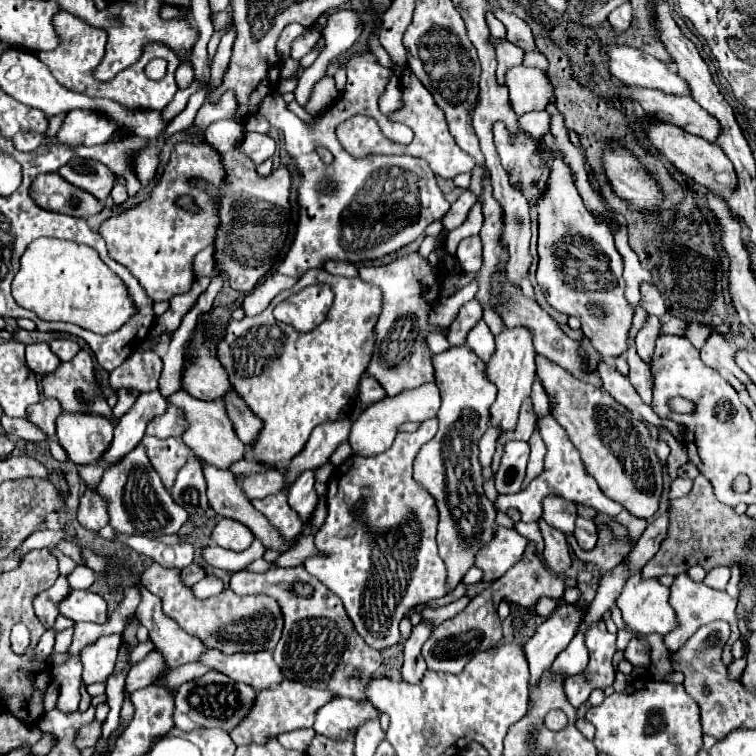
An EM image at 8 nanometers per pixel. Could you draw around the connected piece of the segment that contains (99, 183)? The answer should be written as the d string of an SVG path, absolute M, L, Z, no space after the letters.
M71 158L69 164L65 164L59 174L73 186L87 190L89 194L97 196L97 200L105 200L115 184L113 172L97 162L97 160L85 160L85 158Z

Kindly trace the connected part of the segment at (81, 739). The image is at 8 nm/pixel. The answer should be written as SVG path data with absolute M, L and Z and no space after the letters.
M91 722L91 724L83 726L83 728L77 732L75 744L77 744L79 748L87 748L87 746L93 746L99 736L101 736L101 724L99 724L99 722Z

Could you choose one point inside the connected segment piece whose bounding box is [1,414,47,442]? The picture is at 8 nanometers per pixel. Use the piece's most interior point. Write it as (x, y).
(24, 429)

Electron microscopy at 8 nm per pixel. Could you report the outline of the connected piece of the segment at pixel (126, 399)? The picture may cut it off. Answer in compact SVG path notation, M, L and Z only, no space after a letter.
M121 388L121 390L119 390L119 402L117 402L115 408L113 408L113 420L119 420L119 418L121 418L121 416L135 404L137 396L139 396L139 392Z

